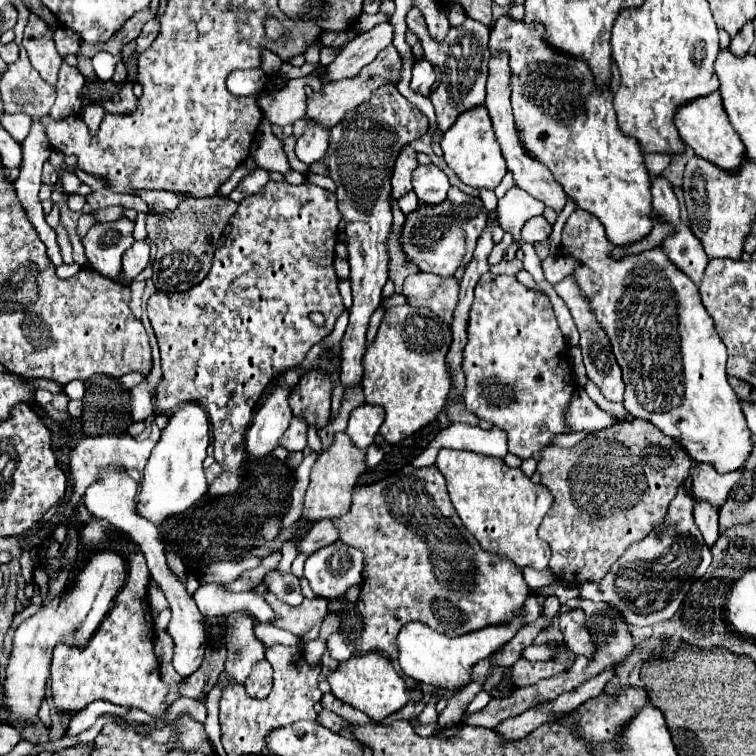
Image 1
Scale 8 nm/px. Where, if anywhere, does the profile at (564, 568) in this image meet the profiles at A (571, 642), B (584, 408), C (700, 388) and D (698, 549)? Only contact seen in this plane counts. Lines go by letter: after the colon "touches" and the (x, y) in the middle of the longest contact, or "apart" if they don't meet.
A: apart
B: touches (603, 428)
C: touches (665, 434)
D: touches (639, 541)

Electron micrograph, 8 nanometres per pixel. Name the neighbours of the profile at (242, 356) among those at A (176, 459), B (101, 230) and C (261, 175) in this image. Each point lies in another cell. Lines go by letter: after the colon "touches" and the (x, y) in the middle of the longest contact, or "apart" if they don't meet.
A: touches (205, 414)
B: apart
C: touches (253, 193)

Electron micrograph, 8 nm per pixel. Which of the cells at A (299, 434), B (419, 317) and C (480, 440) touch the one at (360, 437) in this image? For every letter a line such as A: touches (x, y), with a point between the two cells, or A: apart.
A: apart
B: touches (384, 412)
C: apart

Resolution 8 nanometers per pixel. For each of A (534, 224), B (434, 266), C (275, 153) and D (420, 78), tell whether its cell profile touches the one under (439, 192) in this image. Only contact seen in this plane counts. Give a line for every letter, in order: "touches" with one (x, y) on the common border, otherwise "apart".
A: apart
B: touches (438, 202)
C: apart
D: apart

